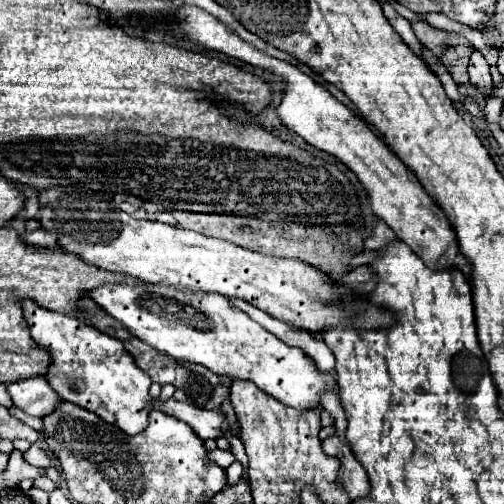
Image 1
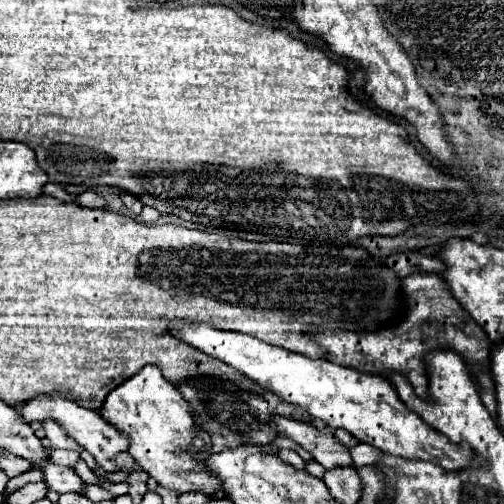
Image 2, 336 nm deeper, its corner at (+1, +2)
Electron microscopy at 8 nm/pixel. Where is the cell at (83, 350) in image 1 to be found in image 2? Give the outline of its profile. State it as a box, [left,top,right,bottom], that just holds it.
[99,366,221,494]

